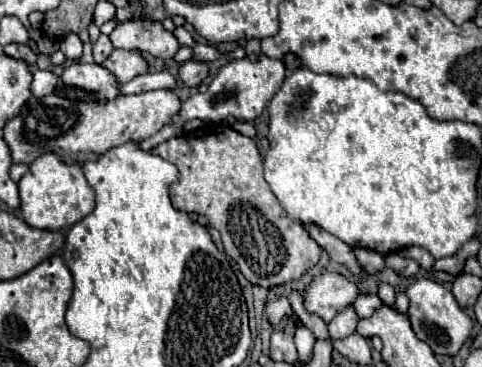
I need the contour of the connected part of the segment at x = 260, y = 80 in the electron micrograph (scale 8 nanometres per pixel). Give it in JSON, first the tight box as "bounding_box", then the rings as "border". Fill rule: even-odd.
{"bounding_box":[138,55,286,151],"border":[[[260,55],[258,61],[250,61],[248,57],[232,61],[224,65],[214,81],[208,85],[206,93],[196,93],[190,95],[184,103],[182,109],[174,115],[174,121],[170,125],[164,125],[156,135],[144,139],[138,143],[142,151],[152,151],[156,145],[162,141],[168,141],[170,137],[182,135],[182,125],[190,119],[202,119],[202,121],[224,121],[228,117],[236,117],[238,121],[254,121],[266,107],[266,103],[274,97],[274,93],[280,89],[282,81],[286,77],[286,67],[278,59],[270,59],[266,55]]]}

